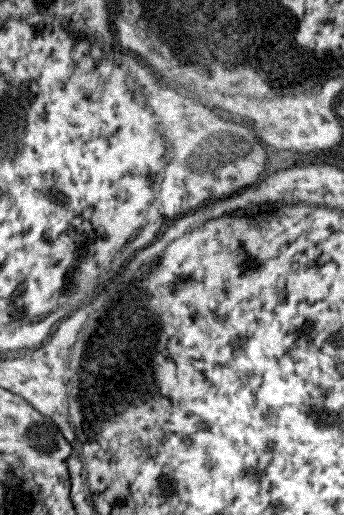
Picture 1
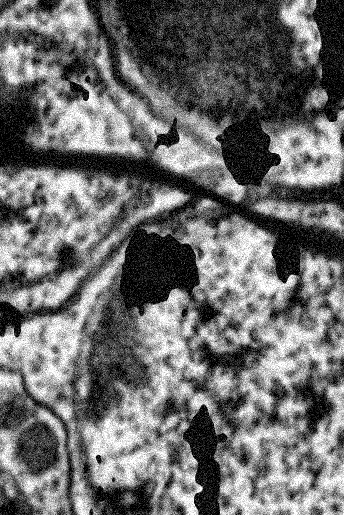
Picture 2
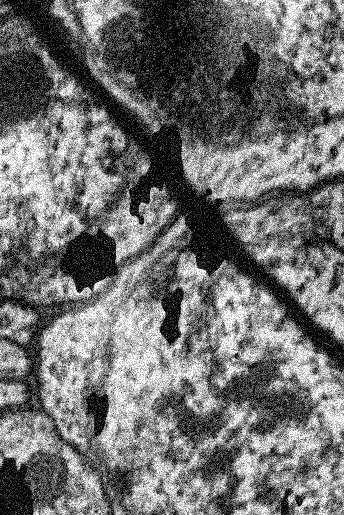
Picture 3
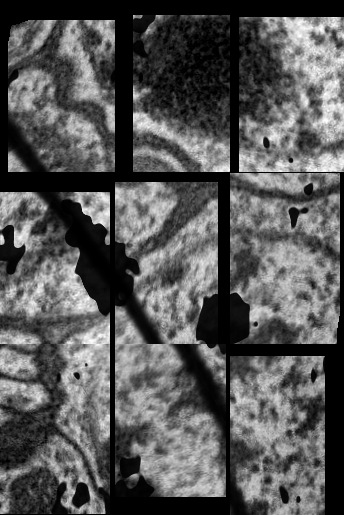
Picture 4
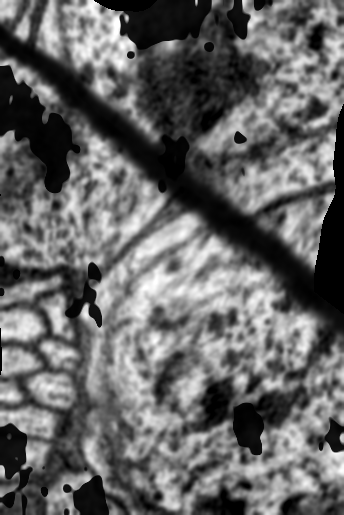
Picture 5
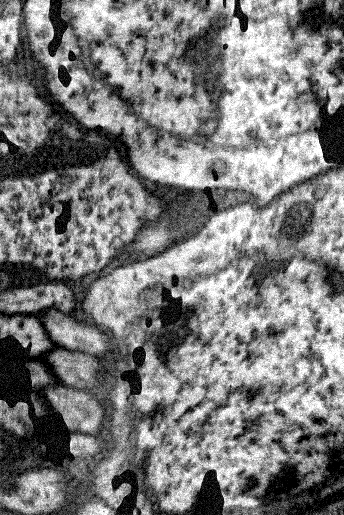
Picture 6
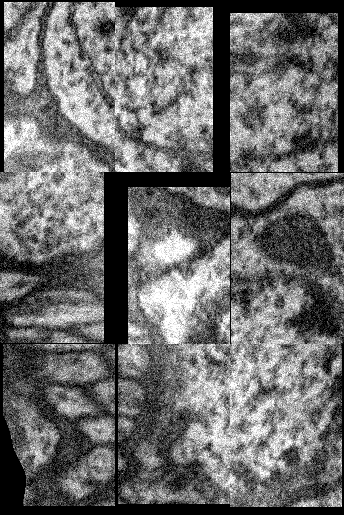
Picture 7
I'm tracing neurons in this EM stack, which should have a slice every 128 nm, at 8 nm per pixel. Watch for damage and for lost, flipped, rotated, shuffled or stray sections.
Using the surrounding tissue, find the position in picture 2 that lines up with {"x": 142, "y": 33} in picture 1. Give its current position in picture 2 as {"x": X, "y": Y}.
{"x": 142, "y": 56}

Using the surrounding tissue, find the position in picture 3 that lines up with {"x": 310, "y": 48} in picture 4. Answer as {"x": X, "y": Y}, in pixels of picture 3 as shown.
{"x": 292, "y": 30}

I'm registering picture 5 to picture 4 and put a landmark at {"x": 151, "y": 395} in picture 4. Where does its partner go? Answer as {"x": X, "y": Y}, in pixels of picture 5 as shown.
{"x": 138, "y": 410}

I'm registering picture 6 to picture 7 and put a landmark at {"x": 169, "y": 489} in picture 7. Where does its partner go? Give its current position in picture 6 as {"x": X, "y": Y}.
{"x": 165, "y": 495}

